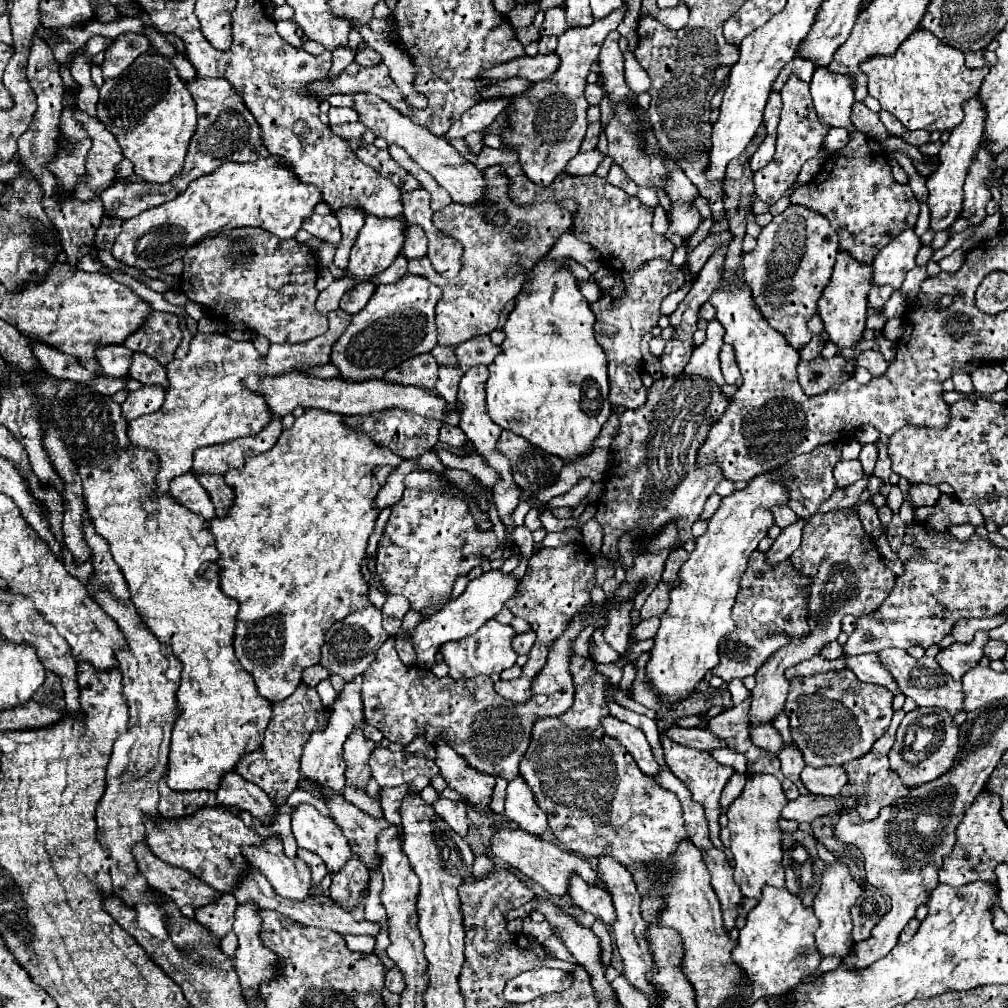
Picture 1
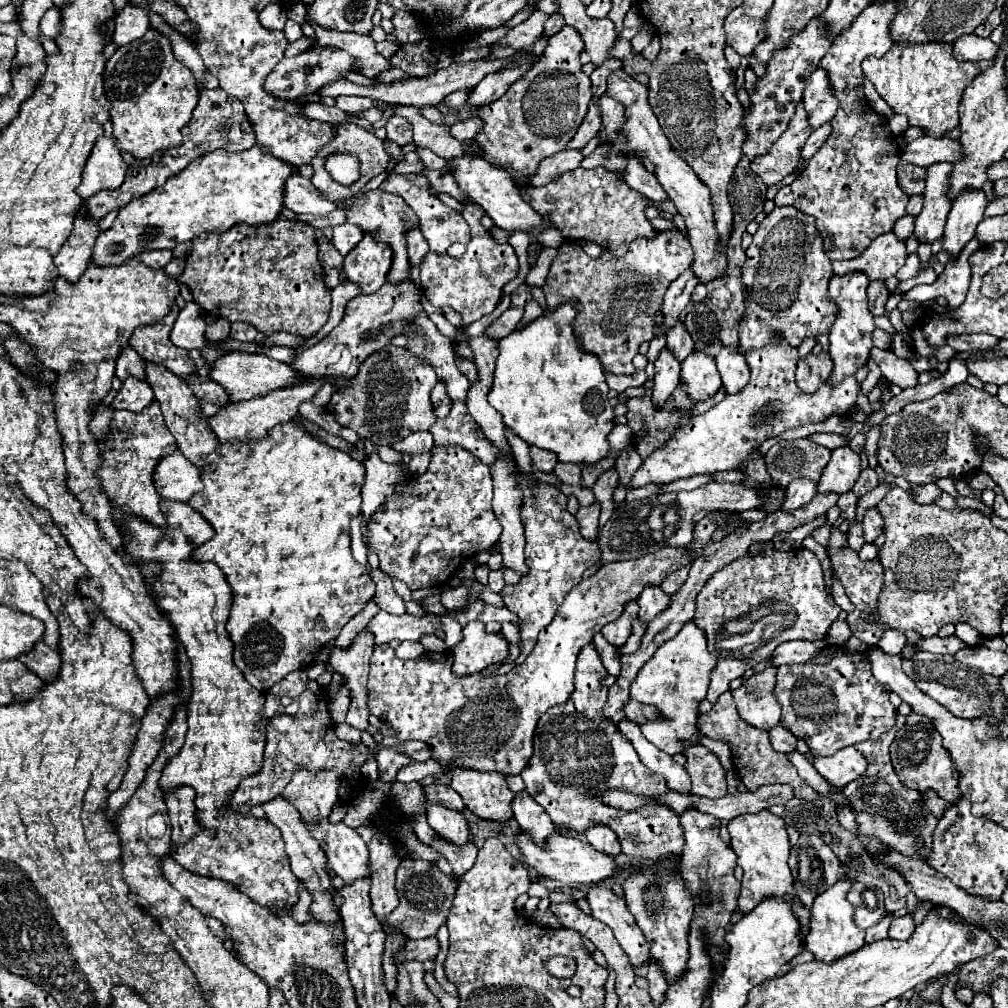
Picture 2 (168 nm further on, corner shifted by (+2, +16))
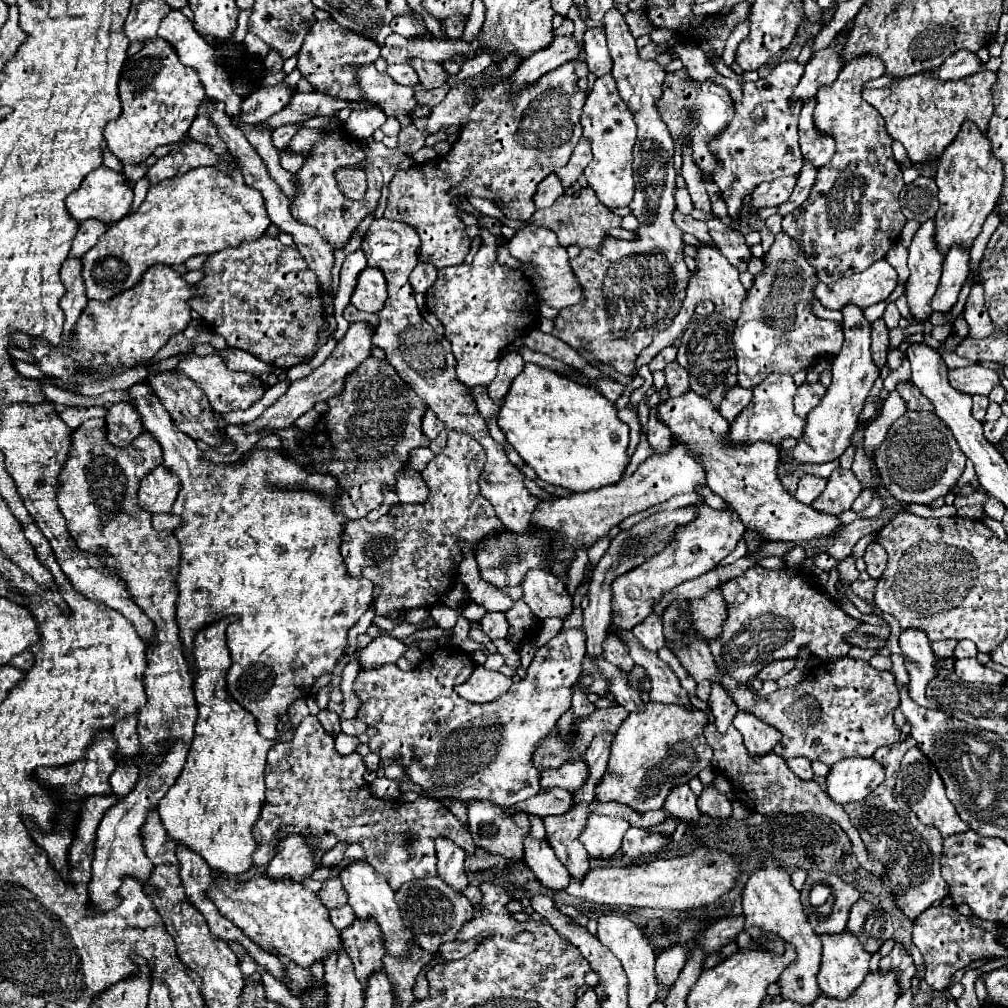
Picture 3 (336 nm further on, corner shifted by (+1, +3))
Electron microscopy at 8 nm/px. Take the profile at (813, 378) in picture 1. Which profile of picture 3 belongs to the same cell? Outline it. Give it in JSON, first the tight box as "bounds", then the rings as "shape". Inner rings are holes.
{"bounds":[795,381,825,417],"shape":[[[817,381],[817,383],[803,383],[797,387],[795,393],[795,413],[799,417],[807,417],[807,413],[821,401],[821,397],[825,395],[825,387]]]}

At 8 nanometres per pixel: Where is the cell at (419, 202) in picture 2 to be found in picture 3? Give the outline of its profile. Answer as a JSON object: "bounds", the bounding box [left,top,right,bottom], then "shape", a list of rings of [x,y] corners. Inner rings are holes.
{"bounds":[385,63,587,269],"shape":[[[575,63],[549,71],[545,73],[545,77],[539,77],[539,81],[523,85],[519,91],[515,91],[515,97],[511,91],[509,77],[493,79],[489,87],[483,87],[483,89],[479,87],[477,91],[473,91],[475,103],[471,107],[469,119],[461,127],[461,135],[453,143],[449,153],[445,157],[437,157],[435,161],[413,165],[407,171],[401,169],[395,173],[395,177],[389,183],[385,217],[407,223],[419,233],[421,263],[431,263],[437,269],[463,263],[465,255],[471,249],[471,239],[467,237],[465,223],[461,219],[461,213],[465,213],[463,203],[467,203],[469,197],[491,199],[493,203],[497,203],[497,207],[505,213],[507,219],[519,219],[519,221],[531,219],[531,215],[535,213],[533,191],[549,173],[567,165],[571,151],[575,149],[583,133],[579,119],[581,119],[581,109],[585,105],[587,93],[577,87],[577,75],[573,69],[575,69]]]}

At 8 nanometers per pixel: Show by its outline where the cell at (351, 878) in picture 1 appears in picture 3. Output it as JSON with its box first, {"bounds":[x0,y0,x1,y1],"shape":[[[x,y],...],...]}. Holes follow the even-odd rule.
{"bounds":[341,921,385,987],"shape":[[[355,921],[351,927],[341,931],[341,941],[355,965],[357,979],[363,987],[367,987],[367,977],[383,967],[385,947],[381,933],[377,933],[373,921]]]}

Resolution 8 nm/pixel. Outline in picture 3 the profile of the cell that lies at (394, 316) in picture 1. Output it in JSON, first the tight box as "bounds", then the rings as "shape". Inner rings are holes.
{"bounds":[243,323,373,433],"shape":[[[353,323],[353,325],[349,327],[347,335],[343,337],[343,341],[337,343],[337,347],[333,349],[333,353],[327,357],[327,361],[325,361],[319,369],[315,369],[309,377],[291,383],[289,389],[287,389],[287,393],[285,393],[275,405],[271,405],[257,421],[253,421],[253,423],[249,423],[249,425],[243,425],[243,427],[245,427],[249,433],[255,433],[255,431],[259,431],[259,429],[271,429],[271,431],[287,429],[287,427],[291,427],[303,413],[307,413],[309,409],[313,409],[313,405],[315,405],[317,401],[327,401],[329,397],[335,397],[335,395],[341,391],[341,381],[345,381],[345,377],[347,377],[353,369],[357,369],[357,365],[359,365],[361,361],[365,361],[365,357],[371,357],[371,347],[373,347],[371,335],[373,335],[373,331],[369,329],[369,325],[365,325],[365,323]]]}

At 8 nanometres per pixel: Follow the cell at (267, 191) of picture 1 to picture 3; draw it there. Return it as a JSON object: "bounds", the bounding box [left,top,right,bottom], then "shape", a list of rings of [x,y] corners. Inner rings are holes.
{"bounds":[83,165,271,301],"shape":[[[207,165],[151,185],[139,209],[125,217],[125,221],[109,225],[97,245],[83,255],[87,299],[109,301],[117,297],[137,285],[151,265],[177,265],[193,255],[211,255],[229,245],[237,247],[243,241],[259,239],[271,223],[265,211],[265,199],[257,189],[249,189],[243,183],[237,167],[229,177]],[[109,259],[117,259],[119,265],[107,265]]]}

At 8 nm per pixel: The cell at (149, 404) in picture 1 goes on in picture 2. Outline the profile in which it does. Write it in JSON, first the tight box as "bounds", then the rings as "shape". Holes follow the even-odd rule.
{"bounds":[112,376,154,412],"shape":[[[128,376],[118,392],[118,396],[112,402],[112,408],[124,408],[132,412],[140,412],[144,406],[148,406],[154,400],[152,386],[146,380]]]}

